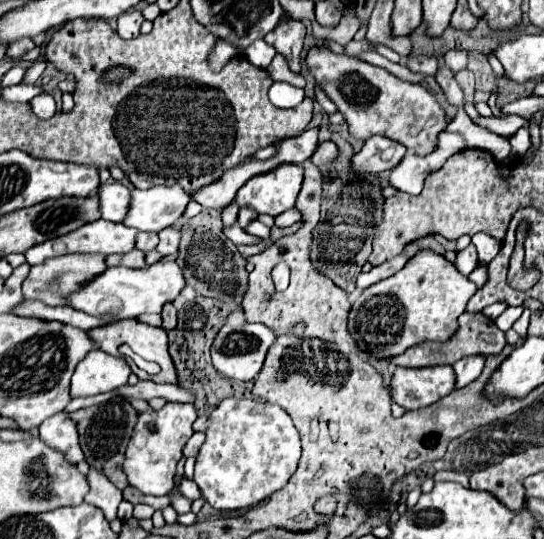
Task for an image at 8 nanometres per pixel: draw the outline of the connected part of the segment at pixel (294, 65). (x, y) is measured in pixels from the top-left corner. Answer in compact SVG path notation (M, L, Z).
M287 21L275 27L275 31L265 35L265 41L277 49L279 55L283 55L289 63L289 69L293 73L301 73L301 49L303 49L303 37L305 27L297 21Z

